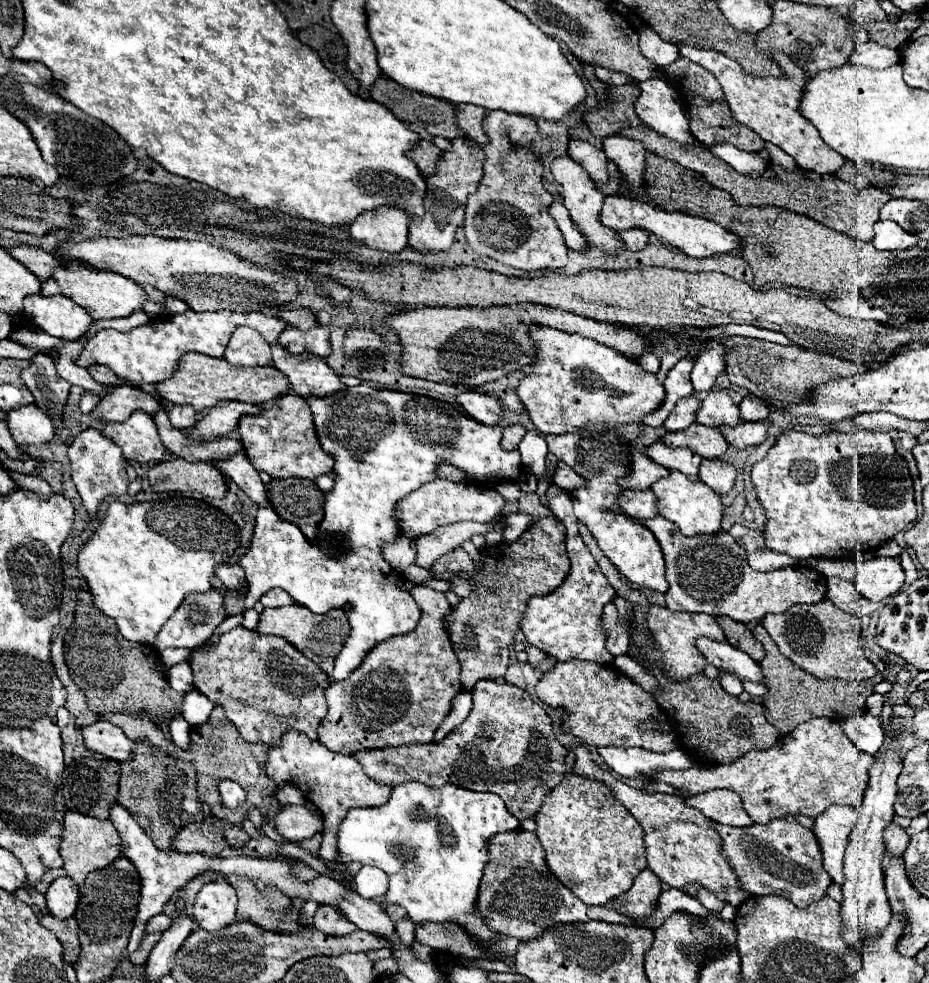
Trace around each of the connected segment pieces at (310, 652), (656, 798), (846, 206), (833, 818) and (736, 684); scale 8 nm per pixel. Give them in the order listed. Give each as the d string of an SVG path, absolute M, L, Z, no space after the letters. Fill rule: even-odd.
M290 604L290 606L282 606L282 608L266 608L260 614L260 622L258 622L256 630L266 636L280 636L280 638L288 640L292 646L298 648L298 652L308 656L312 662L316 662L320 666L320 670L324 670L330 676L332 662L340 654L340 648L344 646L350 624L348 624L348 618L344 616L342 610L314 614L304 606Z
M578 746L574 748L576 764L574 772L580 776L588 776L592 780L602 780L612 788L616 798L630 810L630 814L642 824L646 836L646 854L648 854L648 868L668 886L672 888L684 888L686 884L700 884L706 890L714 892L718 898L722 898L726 904L732 904L738 908L748 898L748 892L742 890L738 876L734 874L732 866L728 864L728 858L722 852L722 840L720 834L714 830L714 820L706 818L700 810L694 810L686 806L684 798L678 794L644 794L640 790L630 788L610 772L604 772L600 766L594 764L592 754Z
M640 124L636 128L628 128L622 132L624 136L636 138L640 142L646 144L646 148L650 152L656 152L662 158L668 158L672 162L682 164L688 170L698 172L700 176L704 176L704 180L714 186L720 188L728 194L732 194L736 198L738 204L750 204L750 206L780 206L786 210L792 210L796 214L804 214L812 220L818 220L820 224L848 234L852 238L858 238L862 242L870 242L874 236L874 224L880 220L878 212L880 208L890 200L890 194L882 192L876 186L870 188L856 188L850 182L844 182L840 178L836 178L834 174L816 174L816 172L808 172L798 168L796 172L786 172L780 166L770 166L766 170L764 176L760 178L748 178L742 176L738 172L732 172L734 168L724 164L720 158L716 158L714 154L710 154L706 148L694 146L694 148L680 148L680 144L672 144L672 140L664 140L662 136L656 136L656 132L652 132L652 128Z
M832 806L820 814L814 824L824 868L838 886L844 884L844 852L852 826L852 810L852 806Z
M720 672L720 676L718 676L718 682L720 682L720 686L728 692L728 694L732 694L732 696L736 696L736 694L740 694L742 692L742 682L736 678L736 676L730 676L730 672Z

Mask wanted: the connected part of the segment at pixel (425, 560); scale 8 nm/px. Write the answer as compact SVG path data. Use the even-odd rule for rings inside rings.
M458 522L458 524L448 524L442 528L436 528L436 532L430 532L428 536L420 536L416 540L416 548L418 548L416 564L412 564L412 568L408 568L404 572L406 580L410 580L414 584L430 580L430 570L426 570L426 568L432 568L432 564L440 556L460 548L460 544L470 540L474 534L486 534L490 528L494 528L494 524Z

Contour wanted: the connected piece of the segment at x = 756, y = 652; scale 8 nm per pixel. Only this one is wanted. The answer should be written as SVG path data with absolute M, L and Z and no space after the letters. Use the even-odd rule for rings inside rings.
M718 616L716 622L718 622L718 626L724 630L726 642L730 642L732 646L744 650L744 652L746 652L752 660L756 660L756 662L760 662L760 660L764 658L764 648L762 648L762 644L752 636L752 632L750 632L744 624L740 624L740 622L736 622L736 620L730 620L728 616Z

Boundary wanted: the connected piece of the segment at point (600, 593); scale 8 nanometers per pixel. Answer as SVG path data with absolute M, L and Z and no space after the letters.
M550 486L546 492L550 512L564 522L566 534L566 550L570 558L570 572L566 580L546 596L534 596L526 602L526 612L520 620L520 630L524 632L526 640L546 652L548 656L556 658L558 662L568 660L586 660L598 664L612 664L614 656L606 650L606 630L602 624L602 608L614 600L616 592L600 572L596 560L588 552L584 540L578 534L578 520L572 510L572 500L566 490L558 486Z

